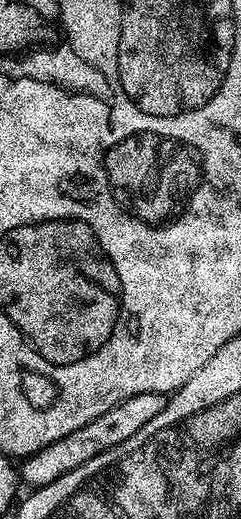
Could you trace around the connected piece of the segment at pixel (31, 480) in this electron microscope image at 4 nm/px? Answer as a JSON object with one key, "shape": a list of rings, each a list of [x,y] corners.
{"shape":[[[141,392],[137,396],[129,396],[121,404],[109,408],[109,412],[104,412],[102,416],[97,416],[97,420],[89,420],[85,428],[77,428],[77,432],[69,432],[69,436],[61,436],[61,440],[53,440],[53,444],[48,444],[46,448],[41,448],[41,452],[33,452],[21,462],[21,478],[24,483],[28,482],[28,487],[38,488],[45,484],[53,484],[53,480],[61,480],[65,472],[73,472],[73,468],[81,468],[93,456],[101,452],[109,452],[117,448],[117,444],[125,444],[129,436],[137,436],[149,420],[155,419],[165,408],[168,395],[157,392]]]}

